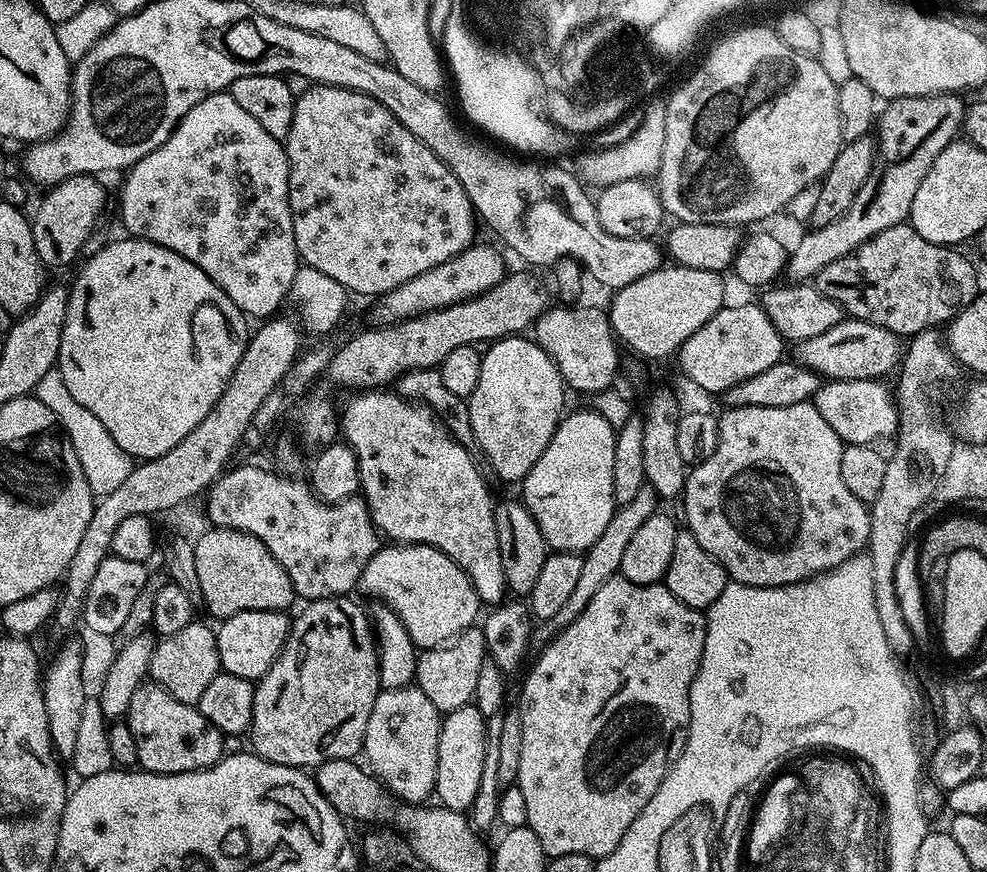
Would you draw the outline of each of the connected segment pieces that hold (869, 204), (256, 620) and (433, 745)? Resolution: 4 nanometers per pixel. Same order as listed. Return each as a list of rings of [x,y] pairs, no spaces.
[[[943,92],[937,96],[915,96],[914,98],[898,98],[889,100],[879,109],[878,123],[874,128],[876,141],[876,161],[866,178],[862,182],[862,190],[858,190],[858,198],[854,198],[850,210],[838,218],[838,222],[830,222],[830,226],[812,228],[801,238],[788,254],[786,276],[792,282],[811,281],[822,270],[822,266],[830,266],[837,258],[850,254],[862,242],[882,234],[882,230],[890,230],[890,226],[905,223],[911,217],[914,206],[914,194],[918,194],[918,186],[922,186],[922,178],[926,178],[926,170],[934,166],[934,158],[946,150],[951,140],[957,139],[964,124],[964,109],[966,100],[963,95]]]
[[[246,610],[221,619],[216,628],[221,669],[238,678],[246,678],[253,682],[261,680],[284,648],[290,627],[288,615],[287,611]]]
[[[415,686],[399,688],[398,690],[383,689],[374,702],[374,710],[370,710],[370,722],[366,722],[364,735],[363,759],[367,767],[378,777],[381,784],[388,789],[393,797],[401,801],[419,805],[427,796],[431,797],[436,790],[438,778],[438,734],[442,713],[436,709],[434,702],[422,694]]]

